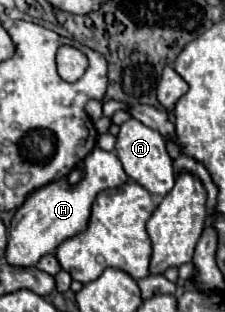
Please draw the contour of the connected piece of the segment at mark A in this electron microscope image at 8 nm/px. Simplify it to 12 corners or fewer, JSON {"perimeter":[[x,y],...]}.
{"perimeter":[[130,118],[116,154],[150,194],[174,186],[172,158],[156,130]]}

